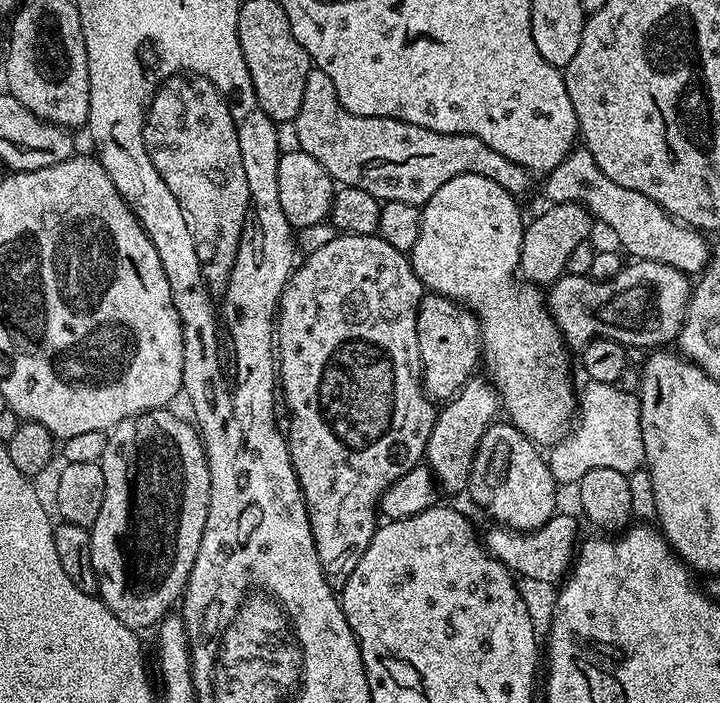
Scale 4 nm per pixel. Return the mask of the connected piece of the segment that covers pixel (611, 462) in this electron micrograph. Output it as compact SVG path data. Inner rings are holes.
M588 380L578 394L578 417L571 432L565 433L560 441L549 447L546 454L549 470L555 481L575 485L584 474L600 467L612 468L628 475L634 469L643 467L645 458L645 443L642 440L641 430L641 404L639 395L624 390L621 385Z

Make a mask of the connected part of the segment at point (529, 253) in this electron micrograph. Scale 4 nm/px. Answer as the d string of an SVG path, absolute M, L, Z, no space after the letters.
M549 203L547 207L541 216L527 221L520 251L519 275L537 286L551 286L565 275L570 254L589 239L594 225L592 213L580 204Z

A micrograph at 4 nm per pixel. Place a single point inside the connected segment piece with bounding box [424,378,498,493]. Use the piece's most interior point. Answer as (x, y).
(460, 424)

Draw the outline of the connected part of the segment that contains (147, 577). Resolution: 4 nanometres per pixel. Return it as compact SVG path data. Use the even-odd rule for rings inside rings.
M167 407L155 408L149 412L126 418L116 425L108 432L106 454L102 454L99 463L104 479L104 497L102 498L102 510L98 510L98 518L92 523L90 529L92 565L96 571L98 595L114 614L114 618L118 618L118 622L122 622L133 630L155 629L160 621L177 607L178 601L183 597L190 570L194 566L194 558L198 558L198 546L202 542L202 530L206 530L206 514L210 506L210 470L208 469L208 459L204 453L204 442L200 439L199 431L189 421L188 425L182 417L175 416L174 413L168 411L172 410Z

